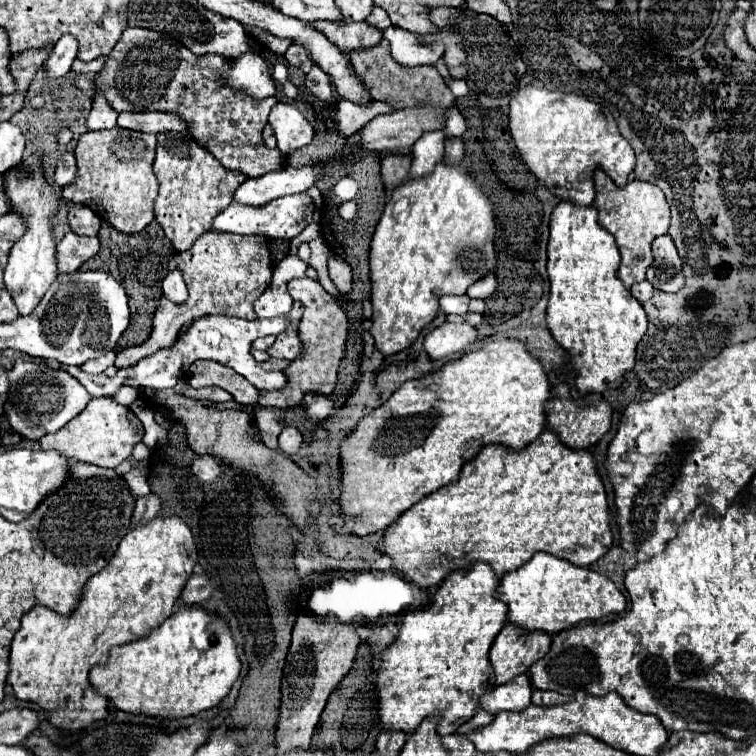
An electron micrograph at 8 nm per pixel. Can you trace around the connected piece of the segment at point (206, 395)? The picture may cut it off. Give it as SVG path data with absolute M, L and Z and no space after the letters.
M209 386L205 388L193 389L189 387L181 392L184 396L193 399L208 399L213 402L226 402L234 400L233 396L222 388Z

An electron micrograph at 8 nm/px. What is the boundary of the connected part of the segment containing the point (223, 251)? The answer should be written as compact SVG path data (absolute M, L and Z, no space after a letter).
M205 232L195 240L195 244L185 250L177 252L175 258L171 258L169 266L177 266L183 272L183 280L189 290L189 298L185 304L177 305L170 300L160 299L159 306L153 316L153 330L149 338L139 346L129 346L125 350L117 352L115 366L117 368L129 368L137 364L139 360L169 348L177 340L177 332L183 324L189 324L193 318L215 314L215 316L235 316L245 320L255 320L253 302L265 292L265 288L271 282L273 276L273 264L271 264L271 246L265 236L253 234L253 236L241 236L241 234L227 234L227 232Z

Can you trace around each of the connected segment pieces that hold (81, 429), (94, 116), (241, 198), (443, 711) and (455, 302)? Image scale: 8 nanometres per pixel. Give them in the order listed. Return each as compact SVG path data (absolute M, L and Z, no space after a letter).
M93 398L85 410L67 422L59 432L47 434L39 440L41 450L57 450L71 462L87 462L105 468L117 468L131 456L137 442L143 440L143 426L139 418L125 406L115 404L111 398Z
M101 92L95 94L93 98L93 108L91 114L87 116L87 128L89 130L105 130L105 128L115 128L117 126L117 112L107 104L105 96Z
M305 166L305 168L285 168L281 172L271 172L261 178L245 180L233 194L233 202L245 206L263 206L271 200L299 194L311 184L315 184L319 176L319 166Z
M471 562L467 570L449 572L435 592L433 606L411 610L403 616L401 632L395 642L381 654L383 664L377 674L379 716L385 728L413 732L423 718L439 714L441 722L437 732L441 736L453 734L461 724L471 720L479 710L479 698L495 688L495 674L489 662L489 648L507 622L507 606L495 598L499 578L487 562Z
M441 296L439 298L439 308L445 314L467 314L467 304L469 296Z

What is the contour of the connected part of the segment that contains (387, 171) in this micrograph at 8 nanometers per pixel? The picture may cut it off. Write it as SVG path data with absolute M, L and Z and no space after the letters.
M387 154L381 158L383 182L389 190L399 186L399 182L405 182L409 178L409 170L411 170L409 154Z

